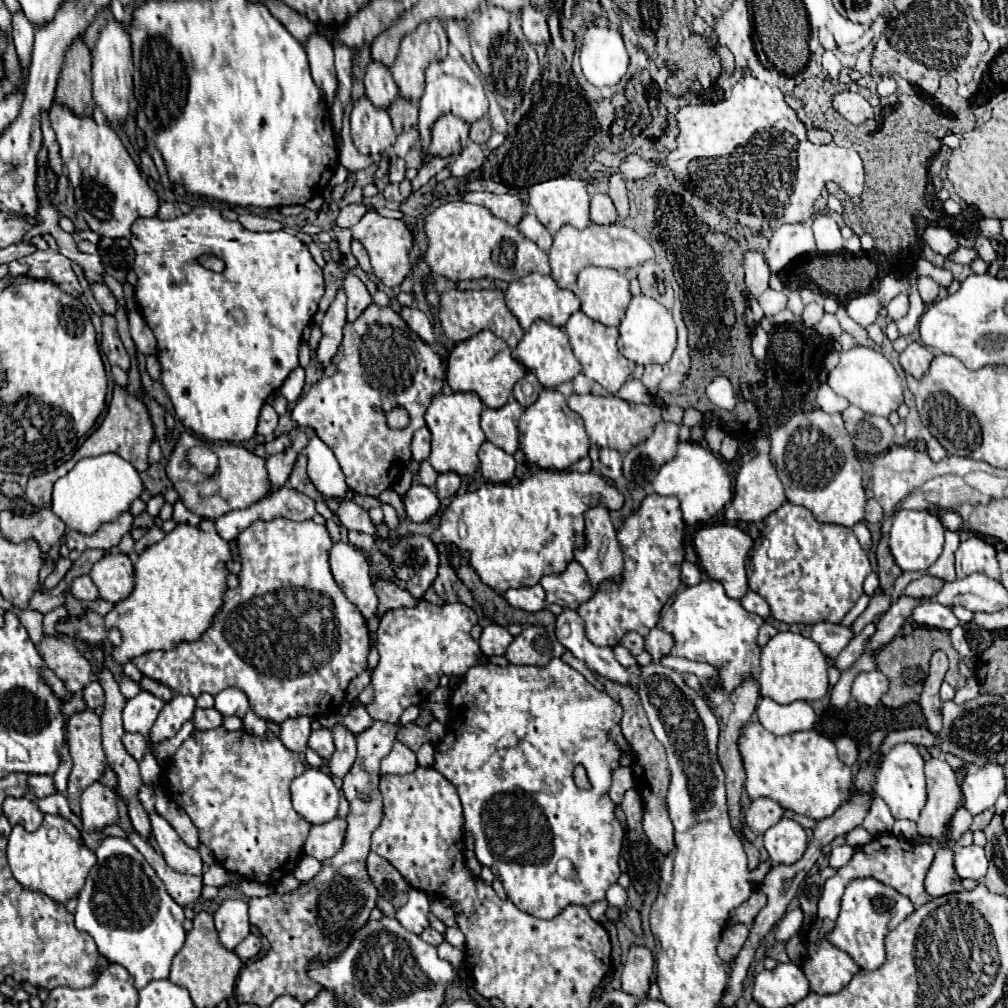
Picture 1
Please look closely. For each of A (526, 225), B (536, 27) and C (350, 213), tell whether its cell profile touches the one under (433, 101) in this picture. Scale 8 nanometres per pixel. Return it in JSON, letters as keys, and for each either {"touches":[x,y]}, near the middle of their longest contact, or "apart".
{"A":"apart","B":"apart","C":"apart"}

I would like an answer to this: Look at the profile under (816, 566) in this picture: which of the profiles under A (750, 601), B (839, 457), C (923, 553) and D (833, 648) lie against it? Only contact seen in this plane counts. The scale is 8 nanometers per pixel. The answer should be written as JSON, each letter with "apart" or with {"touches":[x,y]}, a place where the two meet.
{"A":{"touches":[763,598]},"B":{"touches":[815,515]},"C":"apart","D":{"touches":[828,621]}}

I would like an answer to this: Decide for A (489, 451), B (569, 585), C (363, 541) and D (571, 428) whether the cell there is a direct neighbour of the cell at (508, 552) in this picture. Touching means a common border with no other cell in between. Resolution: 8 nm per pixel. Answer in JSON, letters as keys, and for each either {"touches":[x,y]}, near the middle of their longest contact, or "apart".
{"A":{"touches":[496,482]},"B":{"touches":[556,574]},"C":"apart","D":{"touches":[551,468]}}

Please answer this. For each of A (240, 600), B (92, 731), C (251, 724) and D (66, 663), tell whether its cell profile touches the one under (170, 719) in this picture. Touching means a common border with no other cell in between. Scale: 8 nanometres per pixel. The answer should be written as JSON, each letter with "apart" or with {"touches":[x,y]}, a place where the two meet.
{"A":{"touches":[184,694]},"B":"apart","C":"apart","D":"apart"}

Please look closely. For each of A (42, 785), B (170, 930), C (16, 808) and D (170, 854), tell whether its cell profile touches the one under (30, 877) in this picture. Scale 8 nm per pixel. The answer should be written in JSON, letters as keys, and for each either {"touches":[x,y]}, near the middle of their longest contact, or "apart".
{"A":"apart","B":{"touches":[90,870]},"C":{"touches":[28,830]},"D":"apart"}

